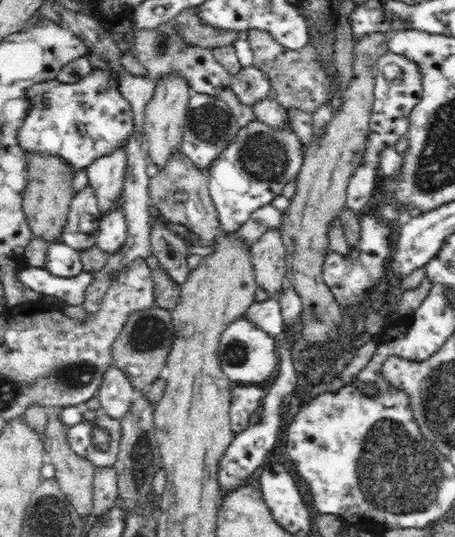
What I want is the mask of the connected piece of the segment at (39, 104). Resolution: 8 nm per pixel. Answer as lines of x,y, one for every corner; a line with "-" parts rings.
94,71
81,82
64,84
60,80
44,81
27,91
31,110
17,132
25,154
58,155
72,173
86,169
102,155
118,150
133,134
131,104
123,98
118,82
110,72

